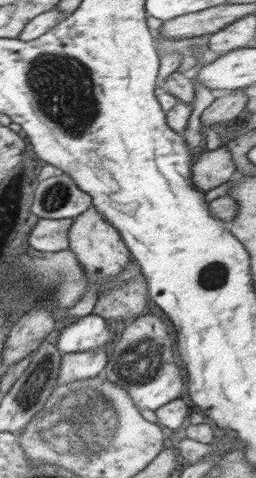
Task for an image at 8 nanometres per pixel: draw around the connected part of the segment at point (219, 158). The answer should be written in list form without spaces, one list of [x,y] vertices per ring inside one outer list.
[[[222,145],[196,156],[191,163],[191,173],[192,185],[205,193],[227,183],[236,173],[233,150]]]

